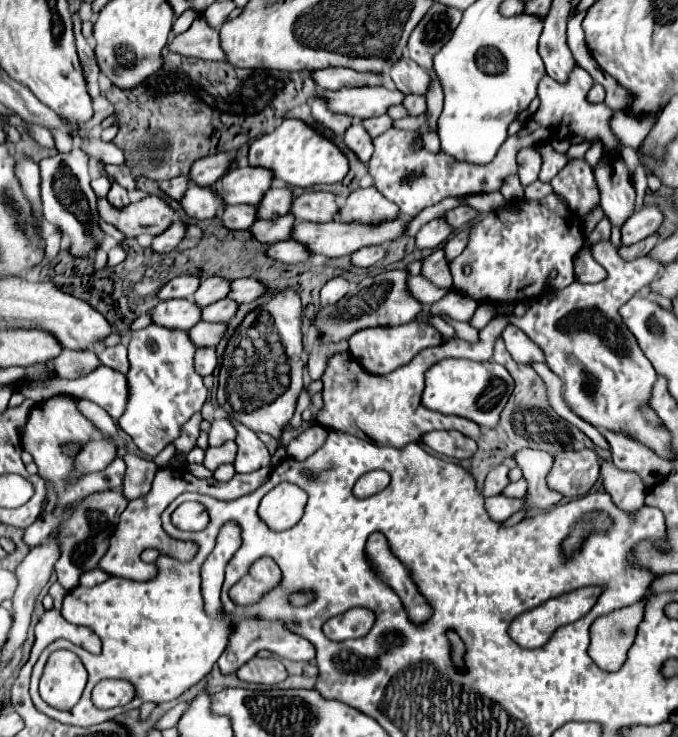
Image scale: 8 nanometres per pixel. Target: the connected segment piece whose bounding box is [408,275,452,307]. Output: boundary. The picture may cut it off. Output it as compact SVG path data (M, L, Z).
M416 275L416 277L410 277L408 279L408 289L410 293L424 305L424 307L430 307L432 303L440 301L446 293L450 293L452 289L444 289L444 287L438 287L434 283L430 283L426 277L422 275Z

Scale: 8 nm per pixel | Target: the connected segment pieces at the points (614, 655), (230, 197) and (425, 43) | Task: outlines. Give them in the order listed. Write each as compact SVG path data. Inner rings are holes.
M646 601L616 609L598 617L590 627L588 655L604 671L618 671L626 659L626 651L636 639L640 621L644 619Z
M236 167L218 183L218 195L226 205L256 205L272 185L272 173L262 167Z
M434 3L426 17L418 23L414 33L410 35L408 49L410 59L416 61L422 69L432 69L432 57L444 47L450 39L458 23L462 21L462 11L454 7L446 7L442 3Z

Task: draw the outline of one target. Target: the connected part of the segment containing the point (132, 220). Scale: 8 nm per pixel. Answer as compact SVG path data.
M154 195L144 197L144 199L136 201L136 203L128 203L122 209L116 209L104 197L98 197L98 215L100 215L100 219L112 223L126 237L138 237L142 233L146 233L146 235L158 235L158 233L166 231L172 225L172 219L176 217L176 213L172 211L172 207L164 199L154 197Z

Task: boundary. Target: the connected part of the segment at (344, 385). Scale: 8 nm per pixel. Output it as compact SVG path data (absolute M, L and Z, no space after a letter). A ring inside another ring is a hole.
M482 329L478 343L468 343L462 339L450 339L444 341L438 347L430 347L426 351L420 351L406 367L398 367L398 371L392 371L390 375L370 375L368 371L362 371L362 367L344 351L348 351L348 341L338 343L326 343L320 337L314 339L312 351L306 357L306 371L316 381L322 377L326 363L328 371L322 377L324 383L324 407L318 413L318 421L326 425L328 429L344 431L350 435L356 435L360 439L368 439L376 445L388 445L388 447L404 447L410 441L418 441L424 433L434 429L456 429L466 437L478 437L480 427L468 419L442 415L436 411L430 411L422 405L420 395L424 389L424 373L430 369L430 365L442 361L442 359L470 359L470 361L488 361L492 357L494 341L500 337L502 329Z

